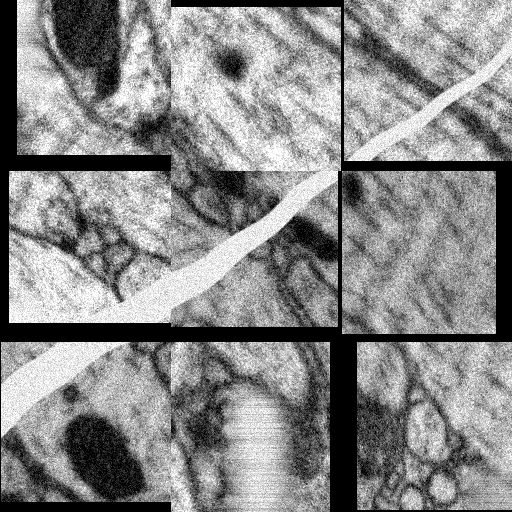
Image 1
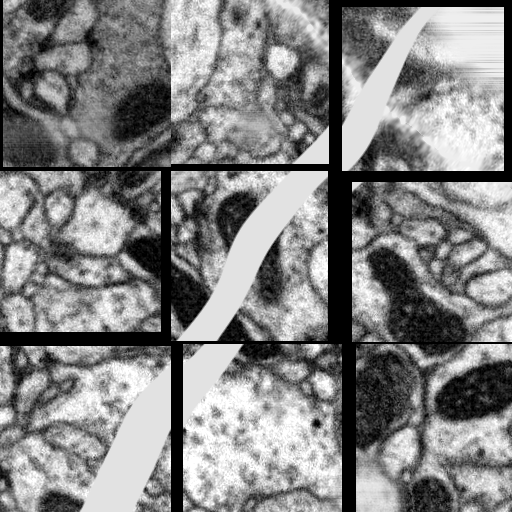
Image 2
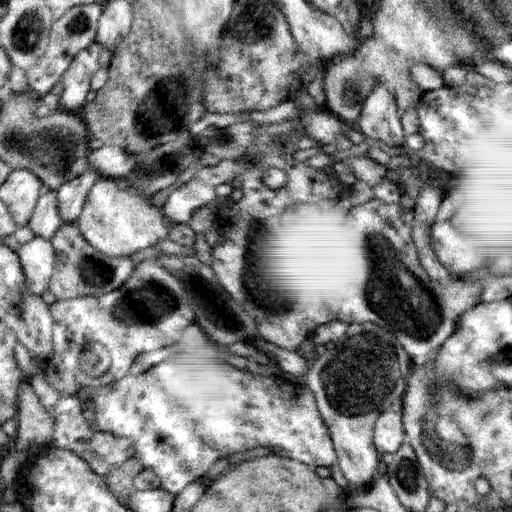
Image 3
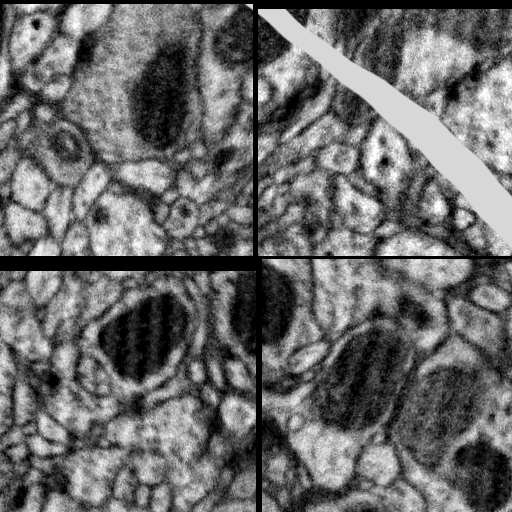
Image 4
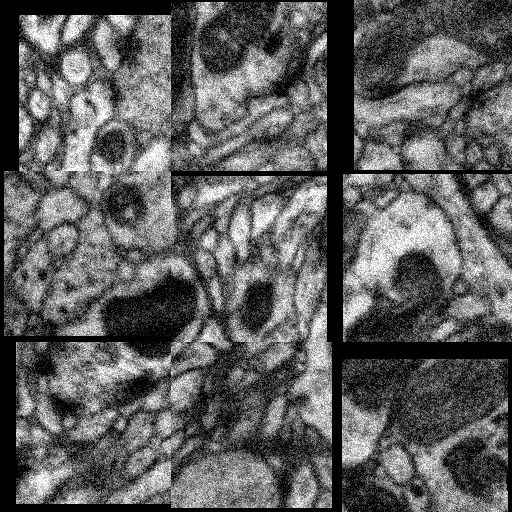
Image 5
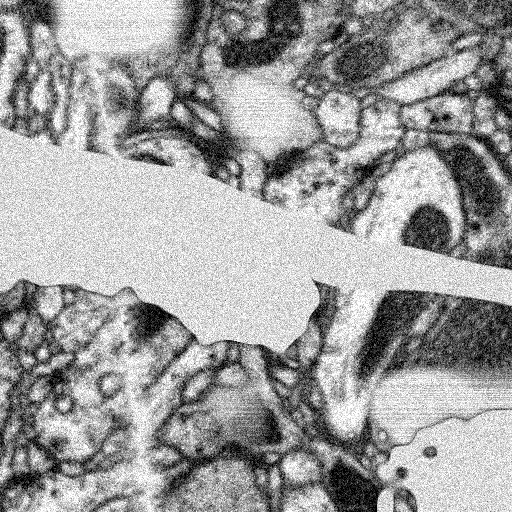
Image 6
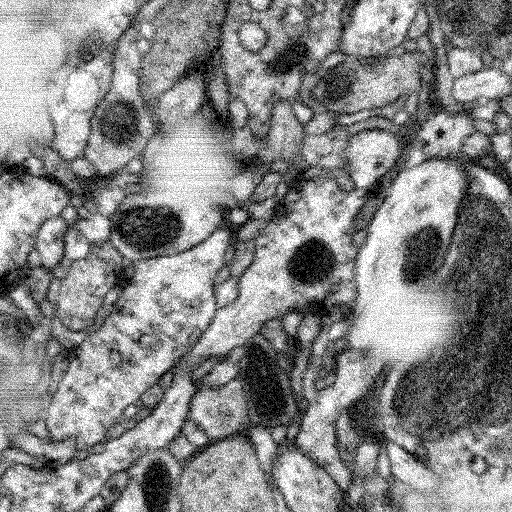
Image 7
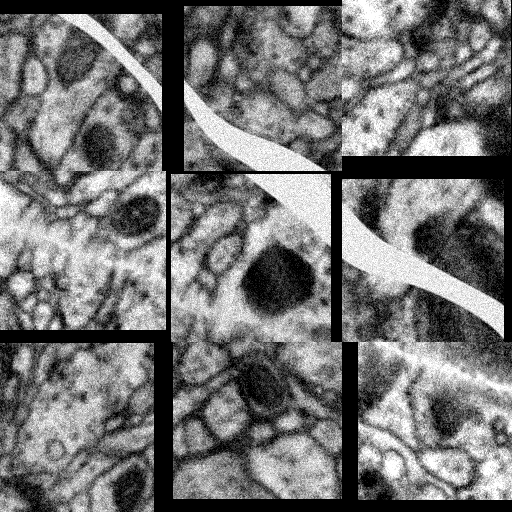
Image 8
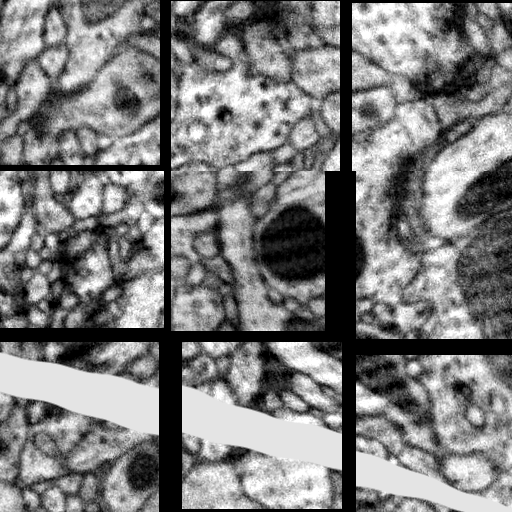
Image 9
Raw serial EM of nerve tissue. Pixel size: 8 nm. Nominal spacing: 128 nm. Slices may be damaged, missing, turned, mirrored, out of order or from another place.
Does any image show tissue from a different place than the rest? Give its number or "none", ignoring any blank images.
1

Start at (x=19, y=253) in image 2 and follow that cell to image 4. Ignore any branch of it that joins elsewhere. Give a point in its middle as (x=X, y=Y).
(x=45, y=278)

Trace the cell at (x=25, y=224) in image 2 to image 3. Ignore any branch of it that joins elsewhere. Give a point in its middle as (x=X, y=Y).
(x=44, y=221)

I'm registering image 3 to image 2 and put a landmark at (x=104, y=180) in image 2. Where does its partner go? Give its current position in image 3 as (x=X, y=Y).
(x=109, y=186)

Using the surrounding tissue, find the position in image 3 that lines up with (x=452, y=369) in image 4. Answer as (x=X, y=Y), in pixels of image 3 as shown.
(x=446, y=364)

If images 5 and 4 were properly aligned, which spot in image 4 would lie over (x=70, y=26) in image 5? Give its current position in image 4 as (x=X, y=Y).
(x=18, y=34)

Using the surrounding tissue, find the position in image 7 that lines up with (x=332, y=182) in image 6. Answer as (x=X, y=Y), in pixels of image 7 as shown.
(x=322, y=216)

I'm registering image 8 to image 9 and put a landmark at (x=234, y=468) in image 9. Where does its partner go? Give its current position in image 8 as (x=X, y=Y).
(x=227, y=456)

